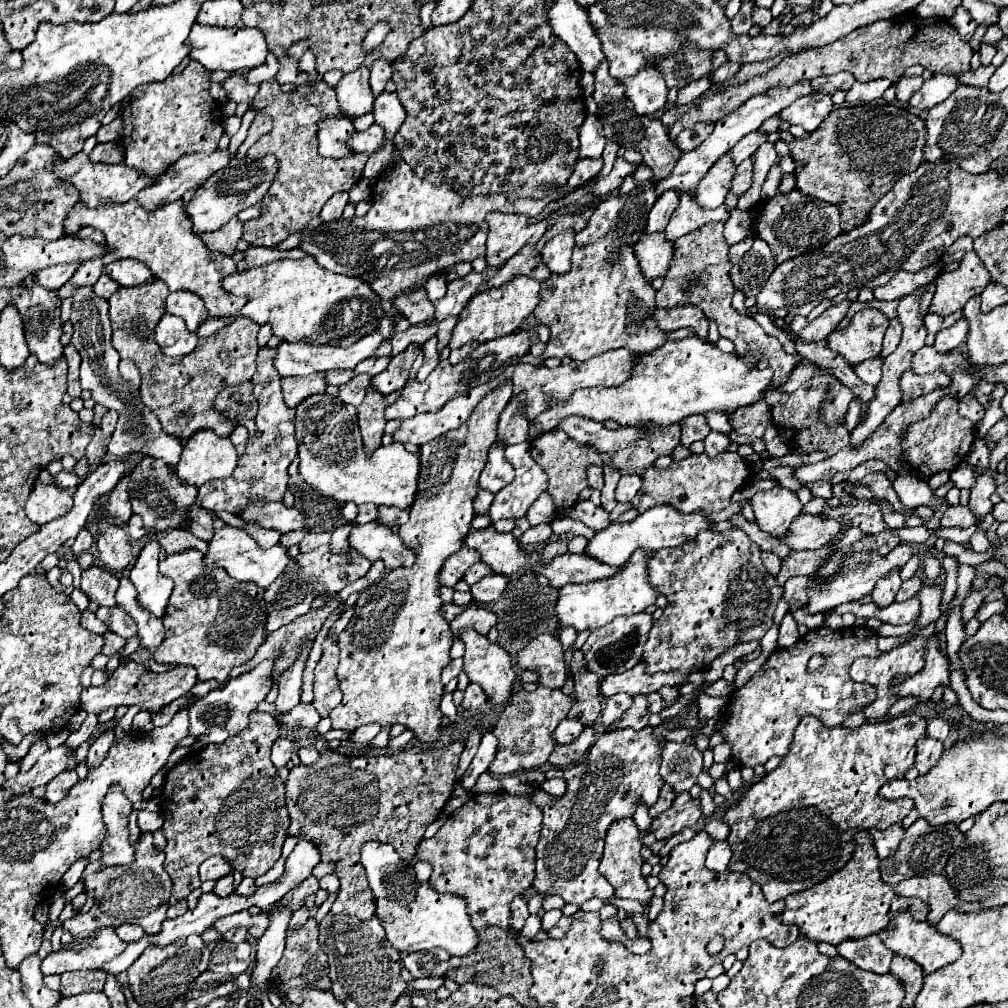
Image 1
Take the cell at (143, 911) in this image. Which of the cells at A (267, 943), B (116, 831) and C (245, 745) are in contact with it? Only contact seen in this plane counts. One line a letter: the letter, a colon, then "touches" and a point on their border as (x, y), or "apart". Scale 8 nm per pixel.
A: apart
B: touches (119, 865)
C: touches (169, 876)

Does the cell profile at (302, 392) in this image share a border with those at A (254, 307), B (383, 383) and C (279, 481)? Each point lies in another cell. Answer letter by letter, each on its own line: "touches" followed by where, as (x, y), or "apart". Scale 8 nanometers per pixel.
A: apart
B: apart
C: touches (283, 395)

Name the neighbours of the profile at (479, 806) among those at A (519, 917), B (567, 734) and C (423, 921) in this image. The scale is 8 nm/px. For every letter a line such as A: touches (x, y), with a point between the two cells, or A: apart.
A: touches (509, 907)
B: apart
C: touches (457, 896)

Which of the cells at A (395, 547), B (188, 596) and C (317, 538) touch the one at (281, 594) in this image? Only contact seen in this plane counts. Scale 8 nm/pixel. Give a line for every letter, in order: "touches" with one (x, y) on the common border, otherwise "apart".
A: touches (362, 554)
B: touches (266, 612)
C: touches (314, 548)

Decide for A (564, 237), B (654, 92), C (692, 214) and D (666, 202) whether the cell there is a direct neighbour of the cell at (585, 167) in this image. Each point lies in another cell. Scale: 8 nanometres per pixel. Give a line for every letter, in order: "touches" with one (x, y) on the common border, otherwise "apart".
A: apart
B: apart
C: apart
D: apart

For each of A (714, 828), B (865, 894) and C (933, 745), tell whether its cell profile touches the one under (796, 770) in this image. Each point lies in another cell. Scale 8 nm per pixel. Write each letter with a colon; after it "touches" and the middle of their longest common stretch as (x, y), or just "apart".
A: touches (727, 826)
B: touches (834, 872)
C: touches (915, 749)

